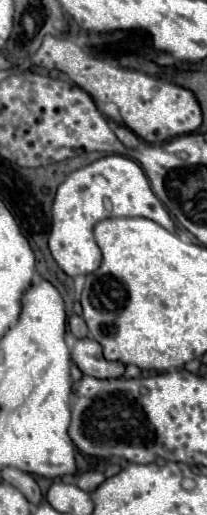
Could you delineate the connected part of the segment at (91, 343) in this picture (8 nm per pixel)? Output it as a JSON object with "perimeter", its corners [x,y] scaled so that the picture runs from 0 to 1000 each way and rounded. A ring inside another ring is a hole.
{"perimeter":[[[449,656],[372,660],[343,680],[343,695],[411,730],[585,734],[604,722],[604,711],[585,703],[517,703],[498,695],[498,676]]]}

